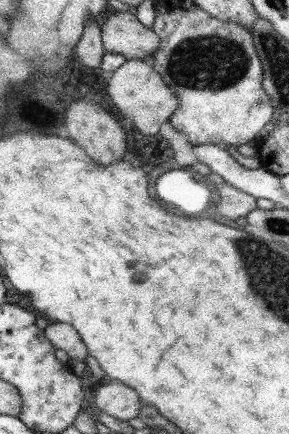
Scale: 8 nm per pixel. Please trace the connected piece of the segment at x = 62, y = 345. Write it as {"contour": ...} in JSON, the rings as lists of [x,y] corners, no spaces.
{"contour":[[[67,323],[51,324],[45,331],[45,337],[54,348],[67,352],[71,361],[84,361],[88,356],[88,349],[80,335]]]}

